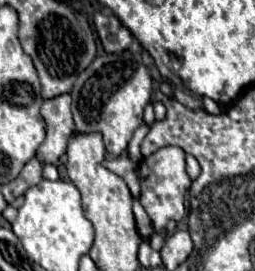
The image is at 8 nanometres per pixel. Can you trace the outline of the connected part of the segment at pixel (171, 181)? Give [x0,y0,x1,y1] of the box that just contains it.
[139,147,191,233]

